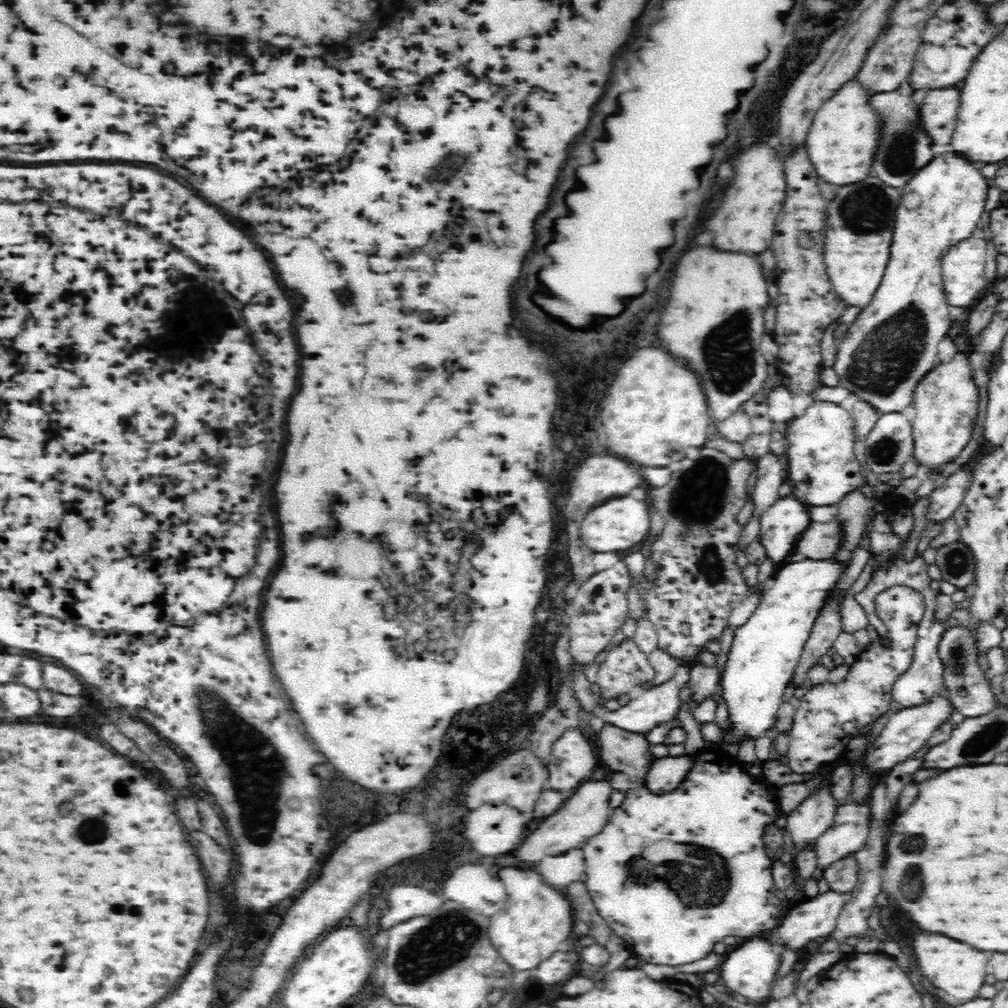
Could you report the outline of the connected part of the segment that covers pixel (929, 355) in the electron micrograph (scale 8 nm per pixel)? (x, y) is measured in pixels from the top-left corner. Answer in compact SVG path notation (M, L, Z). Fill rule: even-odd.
M953 151L944 152L940 156L937 154L935 160L932 160L932 164L928 164L928 168L924 168L924 172L916 174L916 178L912 178L908 182L908 188L902 188L902 192L908 192L910 198L918 196L920 200L916 200L916 202L910 200L906 204L900 202L900 206L896 210L896 224L894 224L894 232L892 232L894 234L892 236L892 248L890 248L890 258L885 268L884 278L882 278L882 282L878 285L878 290L874 293L870 304L862 309L862 312L858 314L856 319L849 324L849 328L846 330L843 339L837 342L838 353L836 354L836 361L833 365L834 372L836 372L839 378L839 387L847 390L851 395L858 396L859 400L869 404L880 415L890 412L902 412L906 406L912 405L912 402L914 402L914 392L920 380L924 380L924 376L928 372L932 372L938 364L938 343L948 335L950 324L952 324L948 315L949 303L944 292L944 281L941 271L942 258L956 243L972 237L972 233L977 229L980 216L985 212L984 206L987 201L989 189L990 186L987 184L987 179L979 171L979 166L964 161L961 156L957 156Z

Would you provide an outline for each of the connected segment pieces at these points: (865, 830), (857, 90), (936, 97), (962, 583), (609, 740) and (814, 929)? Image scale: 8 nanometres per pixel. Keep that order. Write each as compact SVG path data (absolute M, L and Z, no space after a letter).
M851 801L837 807L834 824L818 838L813 847L817 867L824 871L830 864L862 850L869 836L869 818L868 803Z
M849 81L836 91L828 102L824 102L812 119L811 127L805 142L805 154L814 174L822 182L837 187L857 184L870 177L876 134L879 120L875 112L869 108L867 100L870 96L855 82Z
M955 86L927 90L920 111L934 144L951 143L960 105L960 90Z
M960 540L938 547L935 555L942 580L960 590L975 582L975 562L970 547Z
M606 724L599 733L600 758L613 772L626 774L633 784L645 787L644 780L654 764L656 755L645 733L630 732L616 725Z
M827 891L823 894L818 894L814 898L806 898L798 907L789 910L788 915L781 919L781 922L775 929L766 932L766 939L769 941L769 946L780 950L790 950L790 952L800 952L804 950L808 944L815 942L816 938L832 936L836 931L837 918L847 901L847 897L841 894L836 894L832 891Z

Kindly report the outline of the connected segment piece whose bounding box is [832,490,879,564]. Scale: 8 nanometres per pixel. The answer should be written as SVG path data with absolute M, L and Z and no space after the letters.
M860 490L850 492L848 496L844 496L843 500L840 500L837 505L837 516L844 521L844 542L840 544L840 550L832 559L848 561L850 564L852 550L858 548L865 530L867 512L878 505L874 498L864 495Z

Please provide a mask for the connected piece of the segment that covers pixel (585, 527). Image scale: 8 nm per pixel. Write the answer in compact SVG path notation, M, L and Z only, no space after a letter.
M620 498L610 500L608 504L590 512L582 524L582 542L592 552L626 551L638 542L643 542L650 534L650 514L646 502L638 498Z

